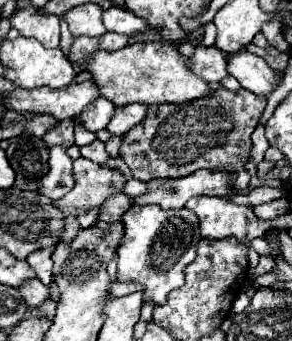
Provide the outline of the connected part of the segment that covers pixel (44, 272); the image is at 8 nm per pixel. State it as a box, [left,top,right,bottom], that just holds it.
[27,247,55,285]

